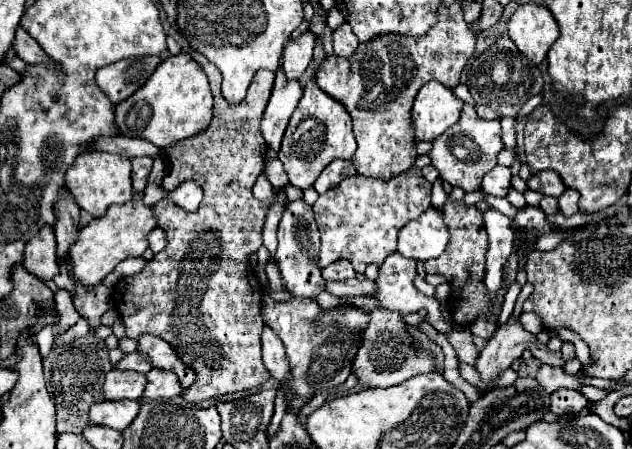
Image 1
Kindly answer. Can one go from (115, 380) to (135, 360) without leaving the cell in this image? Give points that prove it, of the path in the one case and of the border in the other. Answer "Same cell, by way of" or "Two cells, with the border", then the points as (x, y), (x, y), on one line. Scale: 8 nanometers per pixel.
Two cells, with the border (113, 368), (122, 371), (137, 371), (138, 373), (145, 374)

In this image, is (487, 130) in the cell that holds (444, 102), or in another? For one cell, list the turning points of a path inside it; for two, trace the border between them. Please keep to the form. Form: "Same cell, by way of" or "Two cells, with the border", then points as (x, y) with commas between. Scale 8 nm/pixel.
Two cells, with the border (432, 142), (440, 137), (446, 129), (452, 128), (452, 125), (458, 122), (464, 103)

